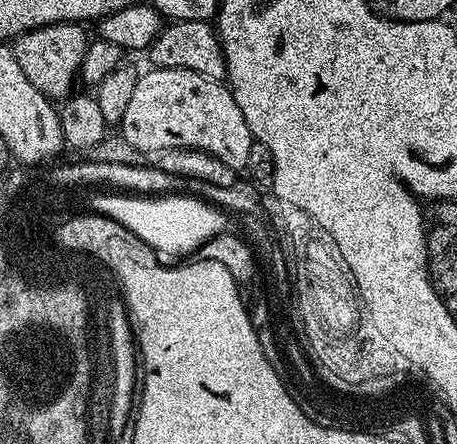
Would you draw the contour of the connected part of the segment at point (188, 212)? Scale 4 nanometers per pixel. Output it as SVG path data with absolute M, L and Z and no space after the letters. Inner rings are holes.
M134 193L106 194L110 195L92 196L91 209L98 215L106 215L107 220L120 221L134 232L135 240L143 239L142 243L147 248L163 256L189 256L197 247L203 247L212 237L227 230L227 216L219 208L186 193L174 193L169 197L139 197Z

